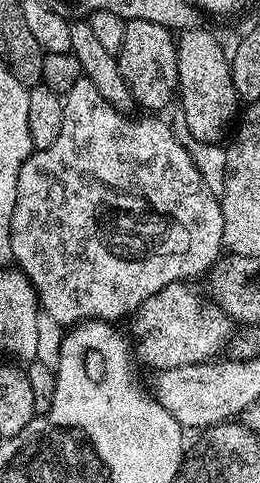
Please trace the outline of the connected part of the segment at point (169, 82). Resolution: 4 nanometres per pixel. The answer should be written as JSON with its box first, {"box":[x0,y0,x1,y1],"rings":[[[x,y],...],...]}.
{"box":[115,18,177,112],"rings":[[[134,18],[128,19],[125,24],[125,35],[123,36],[123,48],[115,55],[117,60],[117,67],[119,68],[119,72],[123,76],[123,80],[127,80],[127,84],[131,88],[131,92],[133,93],[133,101],[136,103],[138,107],[146,106],[146,111],[149,112],[161,112],[161,109],[164,108],[165,105],[168,104],[169,101],[174,101],[175,95],[177,94],[177,44],[175,41],[174,31],[168,30],[167,28],[163,28],[159,24],[151,24],[151,20],[135,20]]]}

